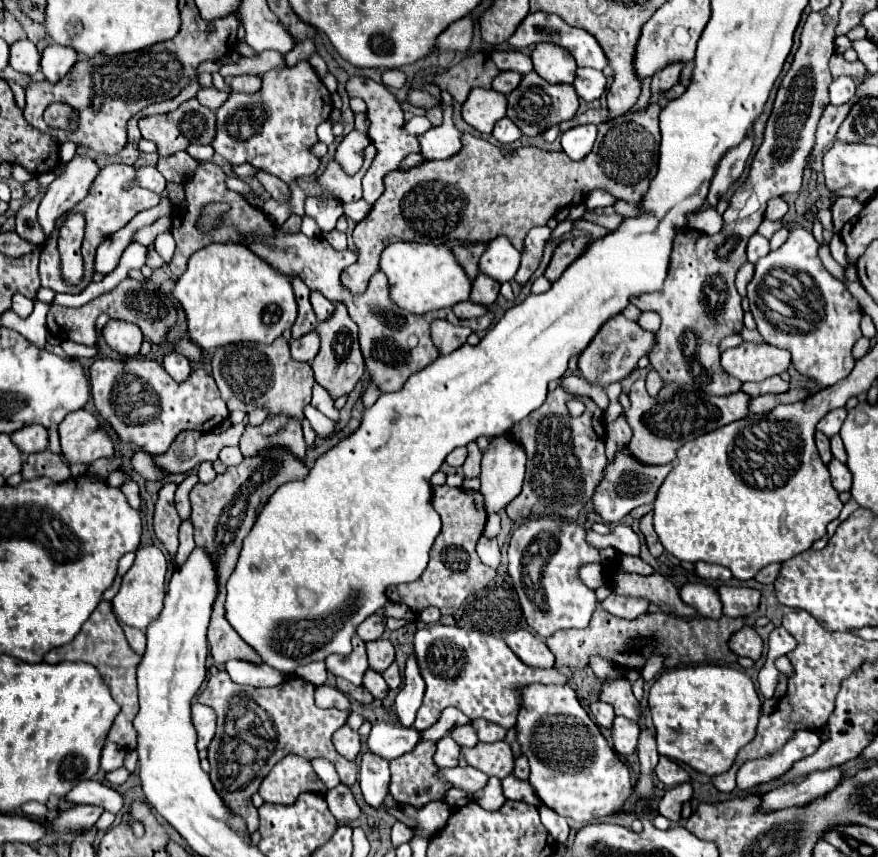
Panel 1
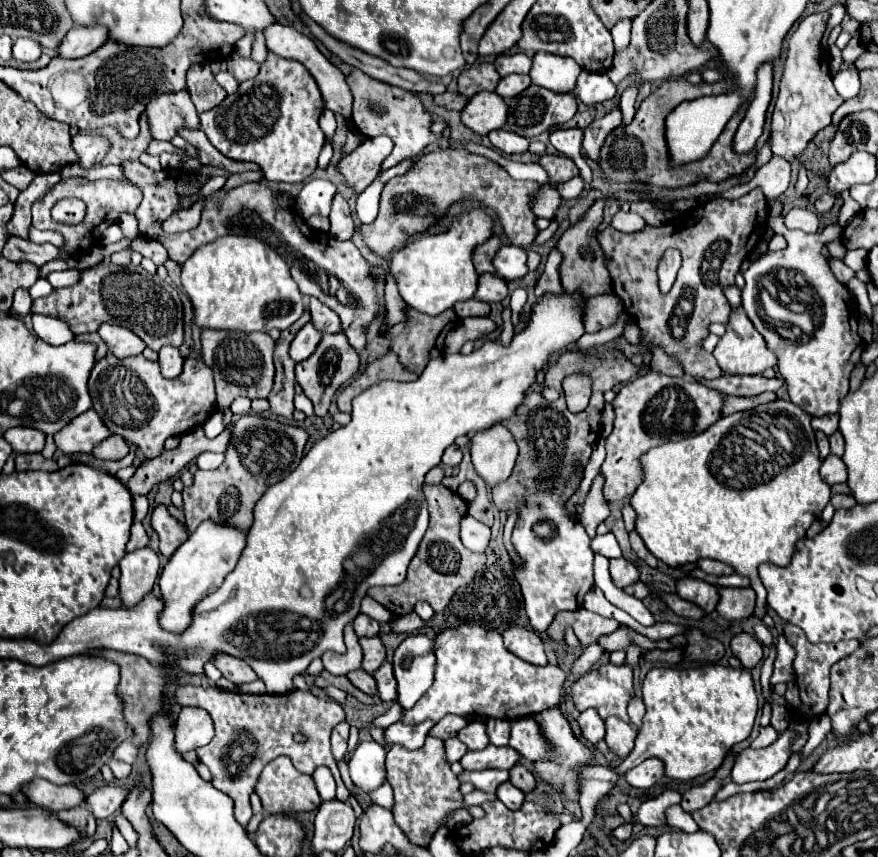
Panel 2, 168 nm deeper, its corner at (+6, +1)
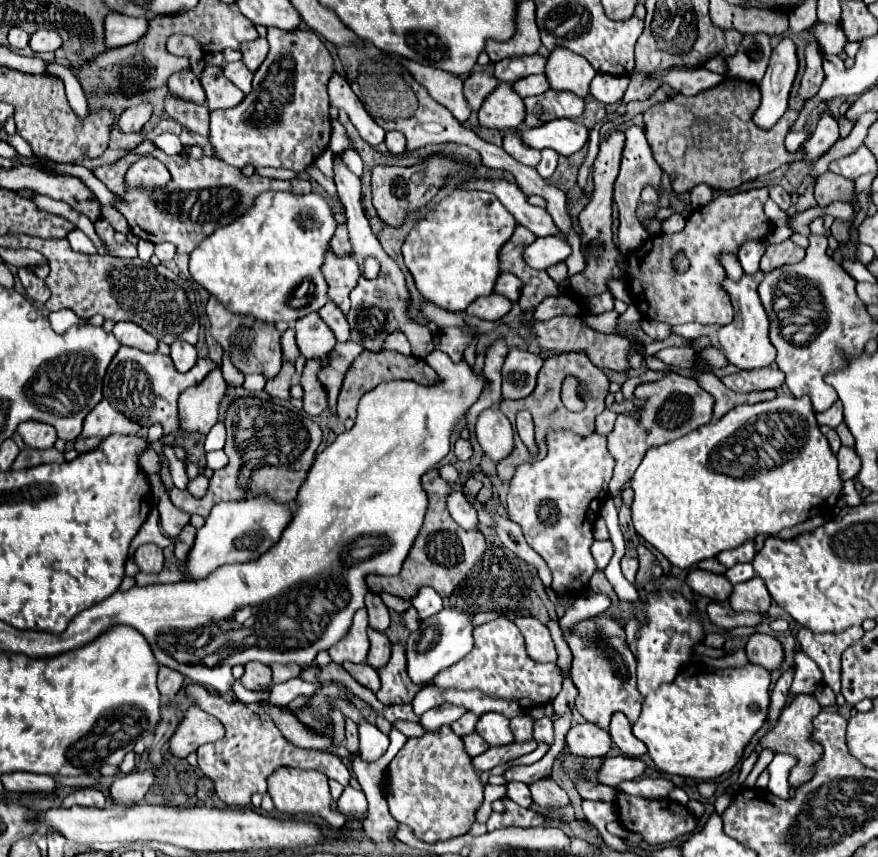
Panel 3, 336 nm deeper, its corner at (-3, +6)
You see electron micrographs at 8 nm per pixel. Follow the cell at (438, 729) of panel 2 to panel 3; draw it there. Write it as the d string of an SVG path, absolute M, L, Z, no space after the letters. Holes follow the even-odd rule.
M465 713L465 715L463 715L459 721L455 721L451 727L453 727L453 731L455 731L459 737L465 737L465 735L469 735L469 733L475 731L477 721L479 721L477 715L473 715L473 713Z

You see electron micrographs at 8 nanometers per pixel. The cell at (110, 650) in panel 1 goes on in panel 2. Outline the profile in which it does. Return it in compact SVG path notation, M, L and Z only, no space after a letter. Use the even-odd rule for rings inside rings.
M96 648L86 652L86 656L100 656L106 660L114 660L120 666L120 684L116 688L118 698L122 702L124 708L124 720L126 724L132 728L132 736L130 742L140 748L148 736L150 736L150 728L148 728L148 716L160 710L160 692L164 686L162 680L162 672L158 670L158 666L152 666L146 658L140 658L136 654L128 654L128 652L118 652L118 650L104 650L104 648Z

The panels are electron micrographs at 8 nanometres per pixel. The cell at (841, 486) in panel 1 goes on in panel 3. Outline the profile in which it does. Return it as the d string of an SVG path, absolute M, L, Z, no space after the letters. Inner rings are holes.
M841 447L837 453L837 459L839 459L839 475L843 477L841 481L855 479L859 469L861 469L861 459L855 453L855 449L853 447Z

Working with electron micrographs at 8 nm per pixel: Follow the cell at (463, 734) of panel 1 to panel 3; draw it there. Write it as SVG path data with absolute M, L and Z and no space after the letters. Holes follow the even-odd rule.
M485 713L479 717L477 733L489 743L489 745L507 745L513 743L513 733L509 729L509 719L501 713Z

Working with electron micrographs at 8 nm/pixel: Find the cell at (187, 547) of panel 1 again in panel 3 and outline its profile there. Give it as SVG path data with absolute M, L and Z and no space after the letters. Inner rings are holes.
M165 445L163 447L163 454L168 461L170 473L174 482L174 485L184 490L186 485L189 482L187 473L186 473L186 463L184 461L179 461L179 459L174 455L174 447L169 447L174 445Z

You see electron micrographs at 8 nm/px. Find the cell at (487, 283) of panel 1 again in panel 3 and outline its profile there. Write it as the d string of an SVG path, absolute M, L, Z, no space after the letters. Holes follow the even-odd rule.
M501 273L501 277L497 279L497 285L495 285L495 293L505 295L505 297L519 297L521 289L523 289L523 283L513 273Z

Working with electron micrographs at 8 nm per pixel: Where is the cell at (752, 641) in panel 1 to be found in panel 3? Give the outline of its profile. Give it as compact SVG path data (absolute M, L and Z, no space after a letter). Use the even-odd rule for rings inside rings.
M755 633L749 637L747 643L747 657L751 663L765 667L767 671L777 671L783 665L783 645L771 637L771 635L763 635L763 633Z

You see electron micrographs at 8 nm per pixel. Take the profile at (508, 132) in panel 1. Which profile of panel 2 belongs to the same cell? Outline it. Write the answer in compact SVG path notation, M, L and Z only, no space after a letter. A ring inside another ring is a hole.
M506 128L500 130L492 130L488 134L492 146L496 146L498 150L502 150L504 154L516 154L516 152L524 152L528 148L528 138L518 136Z

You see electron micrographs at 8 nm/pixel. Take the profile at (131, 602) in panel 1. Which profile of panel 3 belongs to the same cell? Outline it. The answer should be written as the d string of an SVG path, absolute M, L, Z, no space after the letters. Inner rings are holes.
M145 543L135 551L135 563L145 573L157 573L163 569L163 551L155 543Z

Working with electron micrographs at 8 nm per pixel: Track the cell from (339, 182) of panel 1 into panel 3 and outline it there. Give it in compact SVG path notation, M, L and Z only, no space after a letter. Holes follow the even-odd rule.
M389 131L387 137L385 137L385 143L389 147L389 151L393 155L403 155L407 151L407 145L405 145L405 135L403 133L397 133L397 131Z

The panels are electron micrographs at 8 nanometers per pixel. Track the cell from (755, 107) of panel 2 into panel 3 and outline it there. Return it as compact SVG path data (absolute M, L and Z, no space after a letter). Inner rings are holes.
M783 37L781 43L773 49L767 73L759 83L763 99L759 109L755 111L753 121L761 125L761 129L771 129L787 111L787 101L797 69L799 69L797 45L793 43L793 39Z

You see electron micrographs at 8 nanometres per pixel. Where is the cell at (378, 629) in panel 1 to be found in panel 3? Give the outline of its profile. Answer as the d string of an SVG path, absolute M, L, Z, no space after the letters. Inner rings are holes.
M369 591L365 597L365 607L369 611L369 627L377 631L385 631L389 627L389 609L381 601L381 597Z

